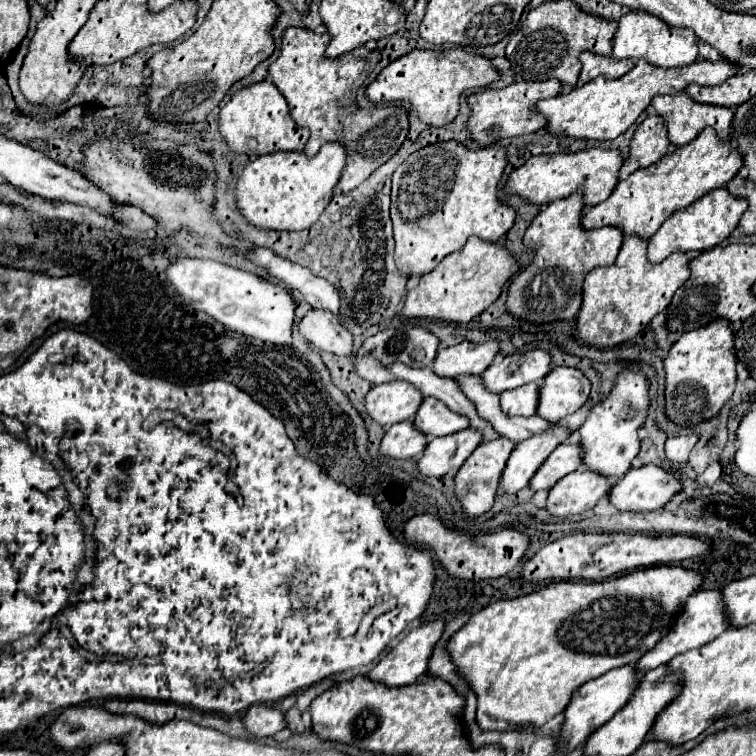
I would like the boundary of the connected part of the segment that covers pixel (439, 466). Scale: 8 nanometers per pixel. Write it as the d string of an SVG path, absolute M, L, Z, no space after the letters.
M476 428L434 438L428 442L424 456L418 460L418 468L424 476L456 474L468 456L482 444L482 440L482 432Z

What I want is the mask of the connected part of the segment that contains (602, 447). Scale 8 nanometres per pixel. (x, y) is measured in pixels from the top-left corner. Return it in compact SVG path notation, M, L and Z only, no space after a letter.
M626 368L616 376L610 394L604 396L602 402L598 402L596 406L588 410L588 418L578 430L580 444L584 444L584 454L586 454L584 466L586 468L600 472L612 480L622 478L630 470L632 460L640 450L638 428L644 426L648 408L650 408L648 390L650 390L650 382L644 376L644 372Z

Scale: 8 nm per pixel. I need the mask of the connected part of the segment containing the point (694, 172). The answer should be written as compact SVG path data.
M704 128L690 144L674 148L650 168L638 168L626 180L620 180L608 200L586 210L582 224L588 230L618 226L626 236L638 234L648 240L674 210L690 206L714 188L726 186L742 166L742 152L730 140L720 140L712 128Z

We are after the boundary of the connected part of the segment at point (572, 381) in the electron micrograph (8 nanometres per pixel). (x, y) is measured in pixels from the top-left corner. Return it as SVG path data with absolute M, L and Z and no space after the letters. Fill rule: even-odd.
M558 366L540 386L538 416L548 422L560 422L586 404L590 394L590 380L578 368Z

